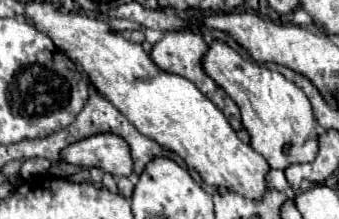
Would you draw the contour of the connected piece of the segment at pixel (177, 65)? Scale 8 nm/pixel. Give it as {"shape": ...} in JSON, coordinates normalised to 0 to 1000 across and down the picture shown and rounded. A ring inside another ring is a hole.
{"shape":[[[516,137],[516,146],[493,146],[457,210],[451,210],[451,228],[445,228],[445,274],[475,311],[475,320],[487,320],[487,329],[516,329],[516,338],[534,338],[534,347],[546,347],[552,365],[563,365],[658,521],[664,521],[664,539],[676,548],[676,566],[681,566],[681,584],[693,594],[693,603],[705,603],[711,594],[711,530],[705,530],[705,493],[699,493],[699,475],[670,438],[670,420],[658,411],[658,402],[646,402],[611,338],[605,338],[605,320],[599,320],[599,256],[605,256],[605,237],[611,237],[611,192],[599,183],[599,164],[587,155],[587,146],[558,146],[558,137]]]}

